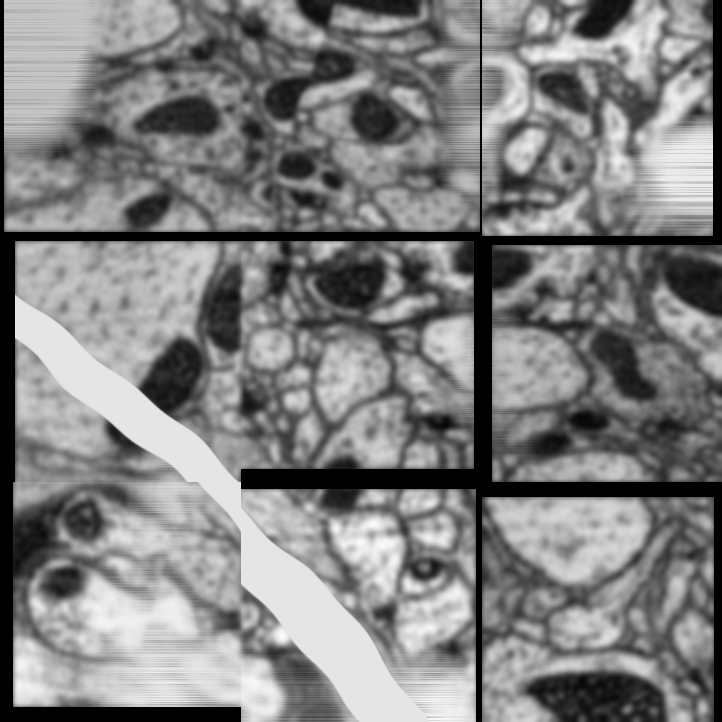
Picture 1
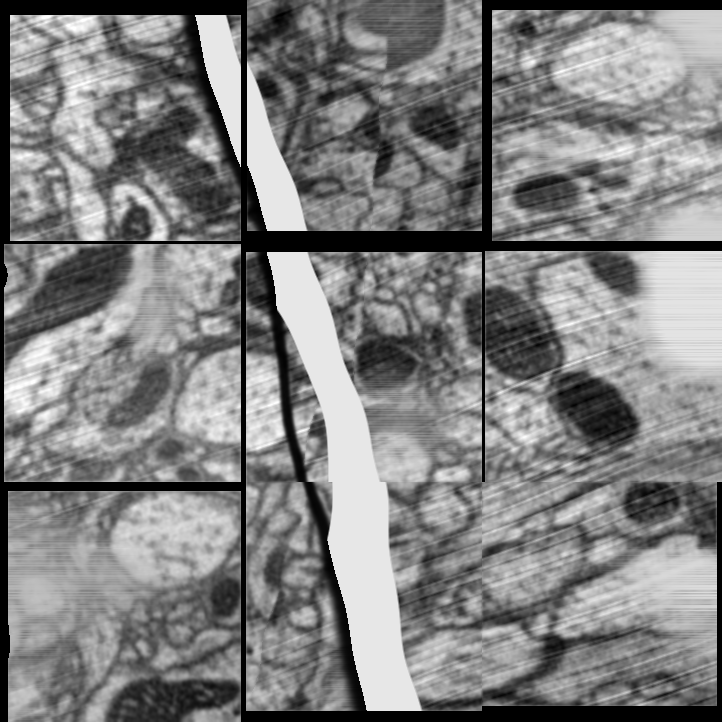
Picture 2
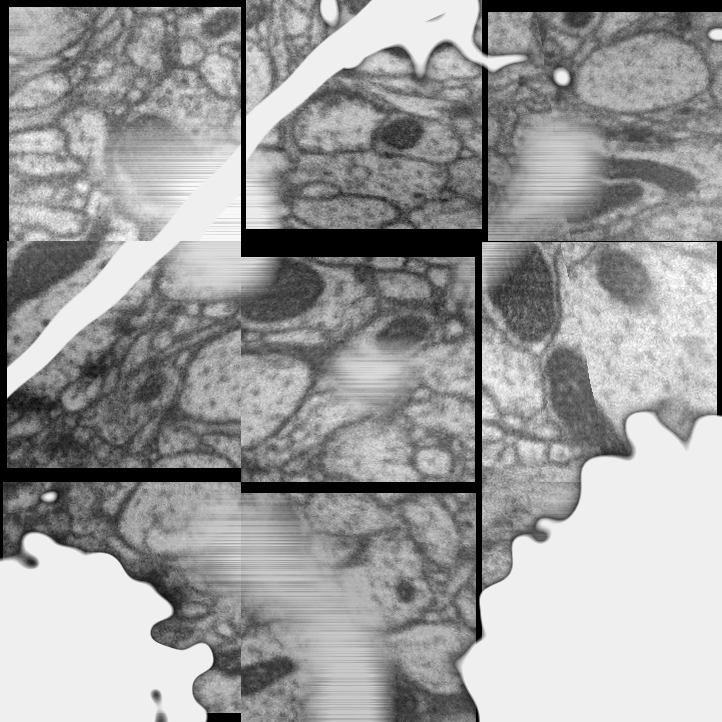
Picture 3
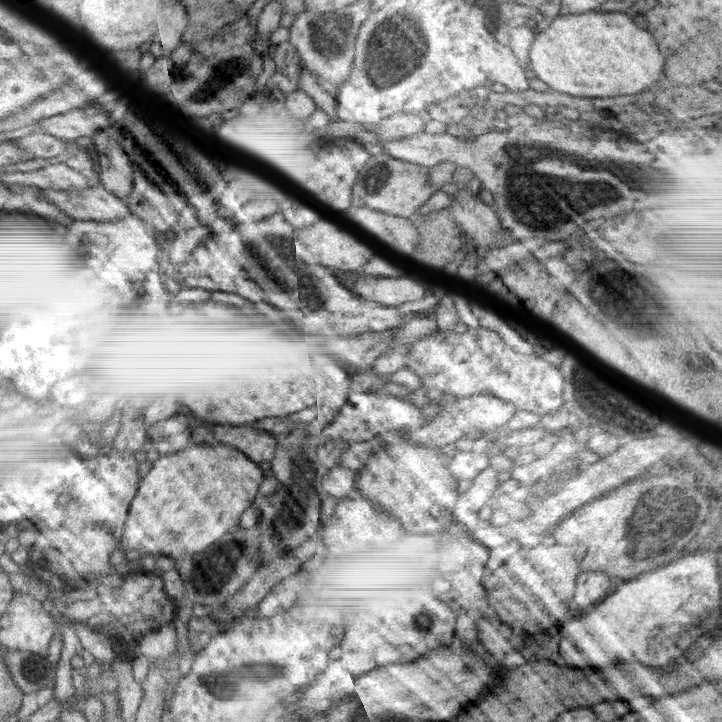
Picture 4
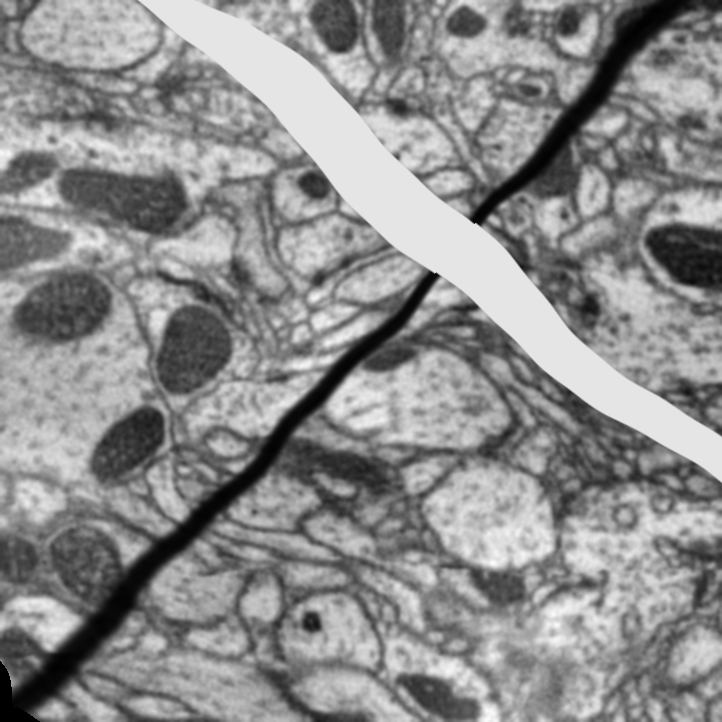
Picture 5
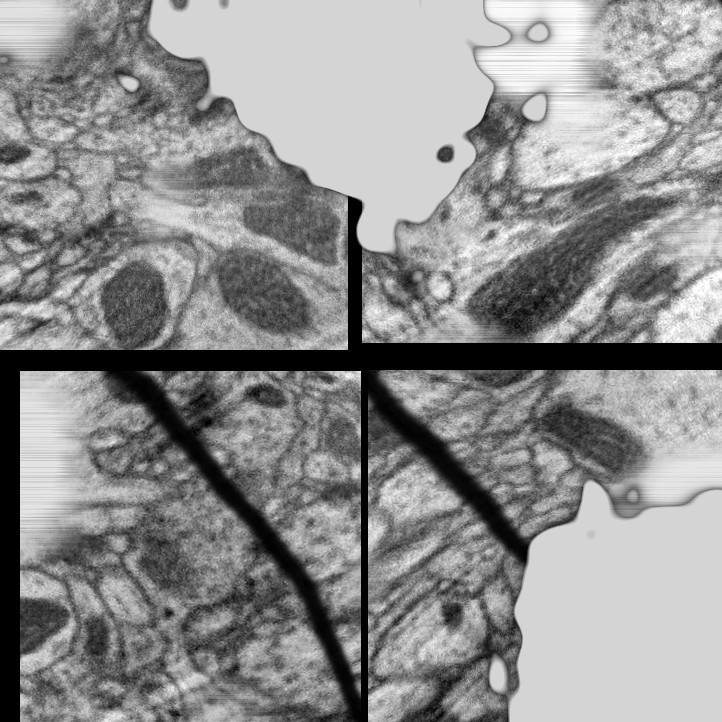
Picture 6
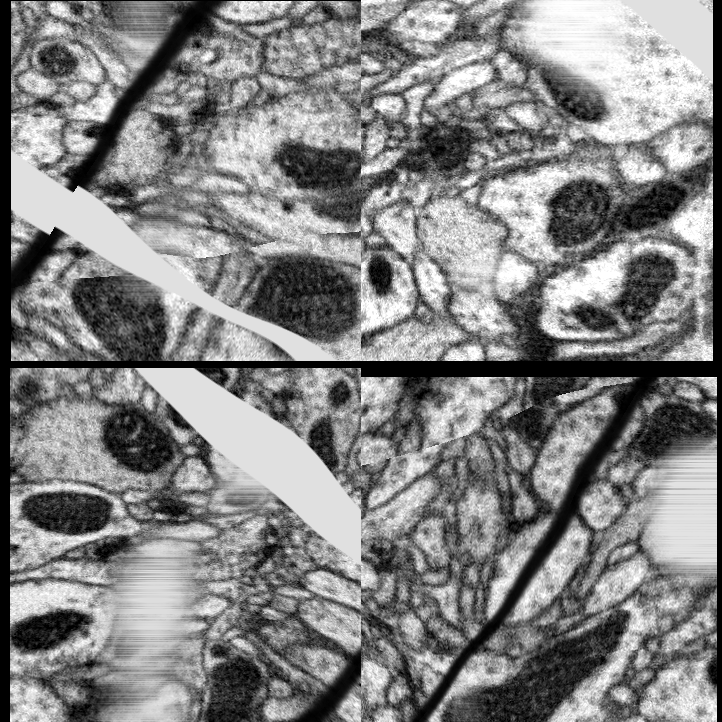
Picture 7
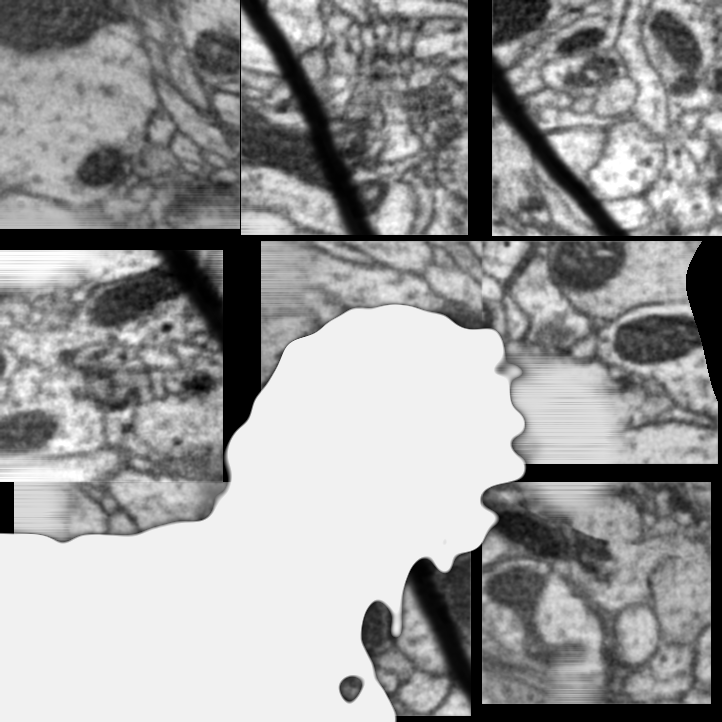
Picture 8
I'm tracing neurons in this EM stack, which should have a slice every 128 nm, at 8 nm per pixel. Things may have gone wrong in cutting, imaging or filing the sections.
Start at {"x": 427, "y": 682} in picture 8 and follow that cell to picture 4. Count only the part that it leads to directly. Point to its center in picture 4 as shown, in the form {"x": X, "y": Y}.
{"x": 257, "y": 446}

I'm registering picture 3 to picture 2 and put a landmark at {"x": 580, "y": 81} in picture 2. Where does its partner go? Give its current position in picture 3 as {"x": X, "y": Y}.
{"x": 606, "y": 97}

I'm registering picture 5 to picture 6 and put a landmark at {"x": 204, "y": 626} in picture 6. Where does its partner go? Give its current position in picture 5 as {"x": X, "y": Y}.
{"x": 519, "y": 214}

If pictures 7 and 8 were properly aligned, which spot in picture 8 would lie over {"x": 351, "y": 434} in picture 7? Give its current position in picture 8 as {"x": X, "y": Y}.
{"x": 650, "y": 57}

